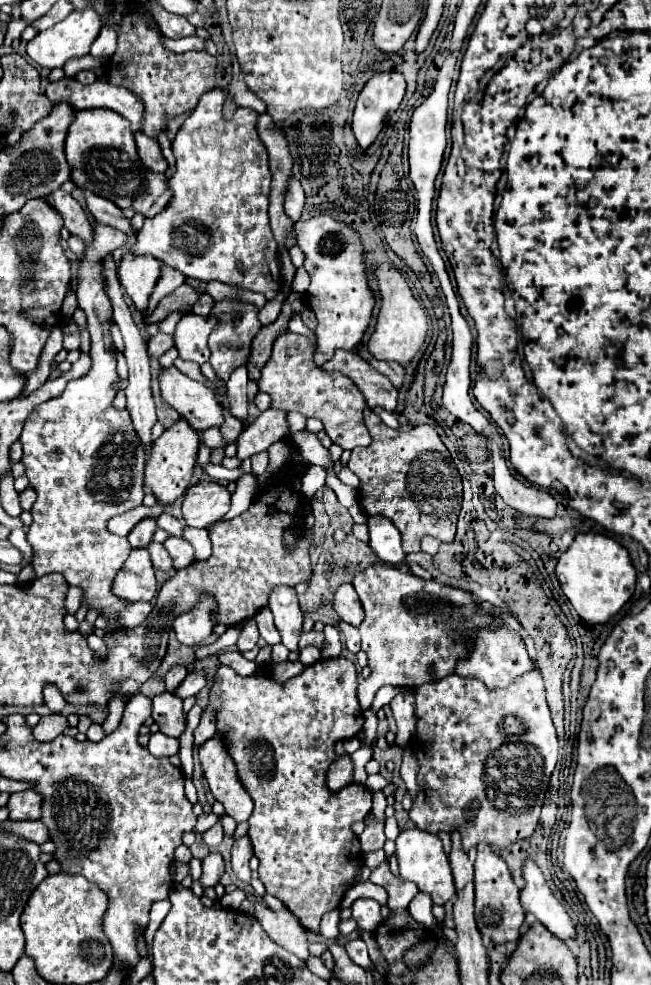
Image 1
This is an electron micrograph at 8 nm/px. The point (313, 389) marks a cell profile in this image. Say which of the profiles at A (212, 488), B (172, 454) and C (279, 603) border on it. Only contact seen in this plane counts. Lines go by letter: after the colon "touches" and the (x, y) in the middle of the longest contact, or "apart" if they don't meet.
A: apart
B: apart
C: apart

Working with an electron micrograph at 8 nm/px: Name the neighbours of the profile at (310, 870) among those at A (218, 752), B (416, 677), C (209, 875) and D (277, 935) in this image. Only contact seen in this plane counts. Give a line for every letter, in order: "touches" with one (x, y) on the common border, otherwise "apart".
A: touches (237, 774)
B: touches (357, 697)
C: apart
D: touches (297, 918)

